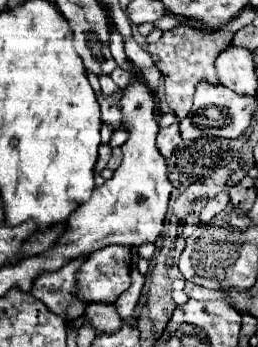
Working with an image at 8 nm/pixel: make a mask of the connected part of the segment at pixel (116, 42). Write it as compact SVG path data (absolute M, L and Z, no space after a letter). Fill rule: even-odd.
M111 28L111 54L113 54L113 58L117 60L117 64L119 64L119 66L129 68L129 70L133 72L131 80L133 80L133 78L139 78L139 74L135 74L135 70L133 70L131 62L125 58L125 52L123 52L123 40L121 40L121 34L117 34L117 30L115 30L115 28Z

